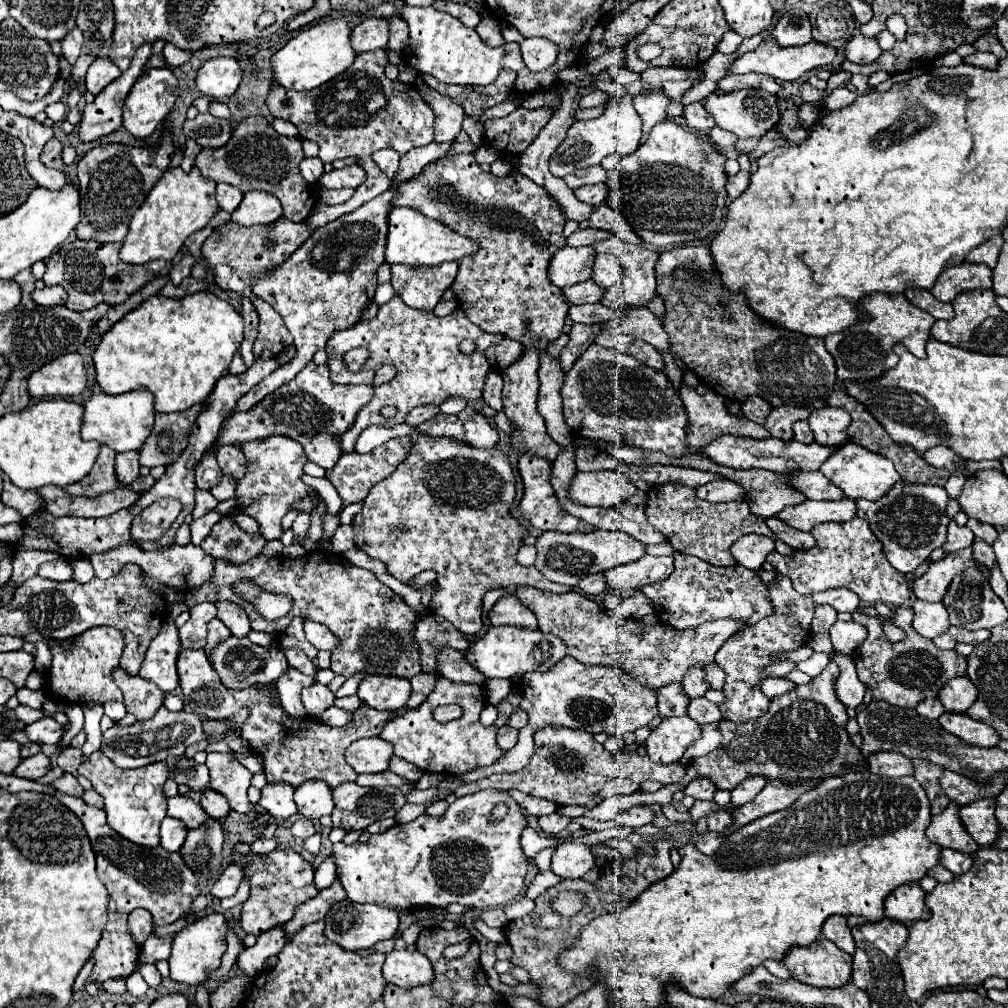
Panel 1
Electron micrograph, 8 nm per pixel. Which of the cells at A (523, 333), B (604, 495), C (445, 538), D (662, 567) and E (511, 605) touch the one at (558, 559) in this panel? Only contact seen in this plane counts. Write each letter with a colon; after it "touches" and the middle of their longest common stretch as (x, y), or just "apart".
A: touches (625, 533)
B: apart
C: touches (550, 579)
D: touches (625, 563)
E: apart

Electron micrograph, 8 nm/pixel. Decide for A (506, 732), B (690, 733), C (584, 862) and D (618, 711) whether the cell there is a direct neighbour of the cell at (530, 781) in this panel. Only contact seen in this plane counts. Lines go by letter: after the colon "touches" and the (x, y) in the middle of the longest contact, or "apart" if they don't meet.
A: apart
B: touches (660, 763)
C: apart
D: touches (533, 750)

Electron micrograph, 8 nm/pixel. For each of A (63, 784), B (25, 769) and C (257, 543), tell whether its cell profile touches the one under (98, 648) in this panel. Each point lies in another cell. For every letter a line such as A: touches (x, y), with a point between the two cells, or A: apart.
A: apart
B: apart
C: apart

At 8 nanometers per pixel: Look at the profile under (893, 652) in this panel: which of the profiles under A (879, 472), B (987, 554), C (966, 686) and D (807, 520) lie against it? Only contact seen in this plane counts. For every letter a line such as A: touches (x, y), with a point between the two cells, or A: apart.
A: apart
B: apart
C: touches (947, 680)
D: apart

